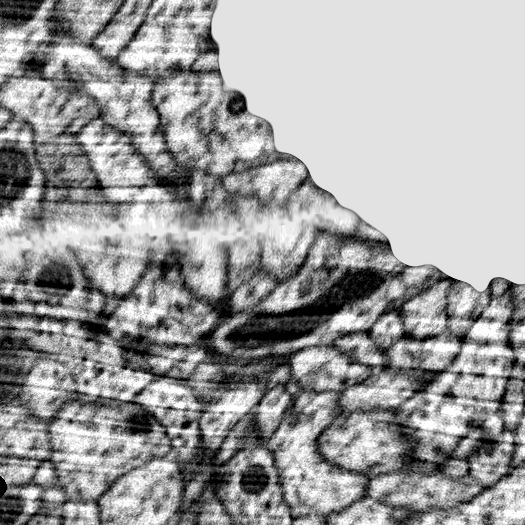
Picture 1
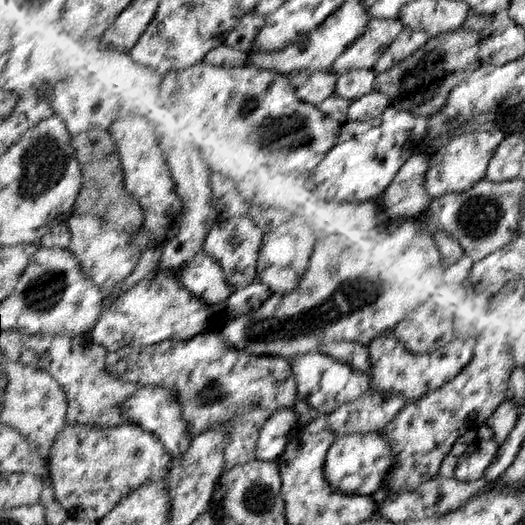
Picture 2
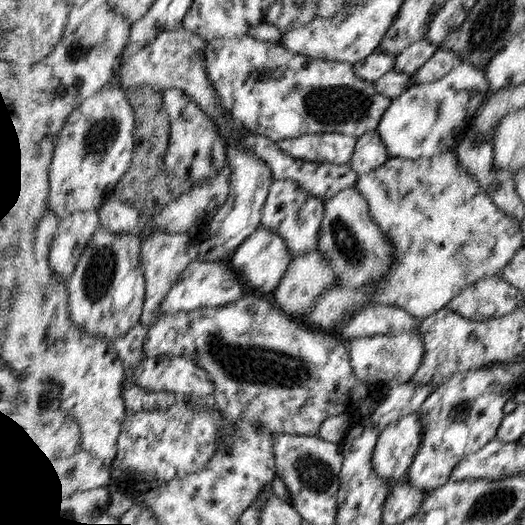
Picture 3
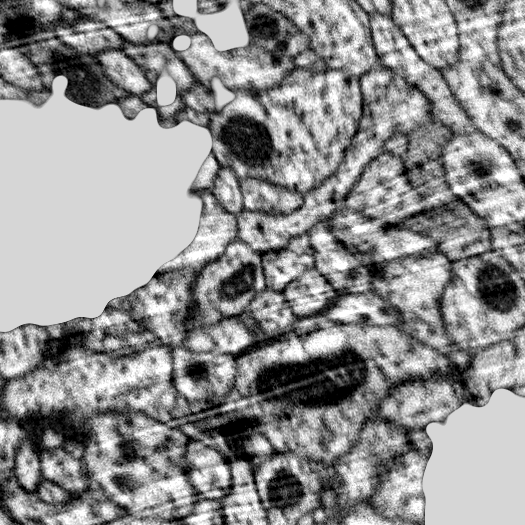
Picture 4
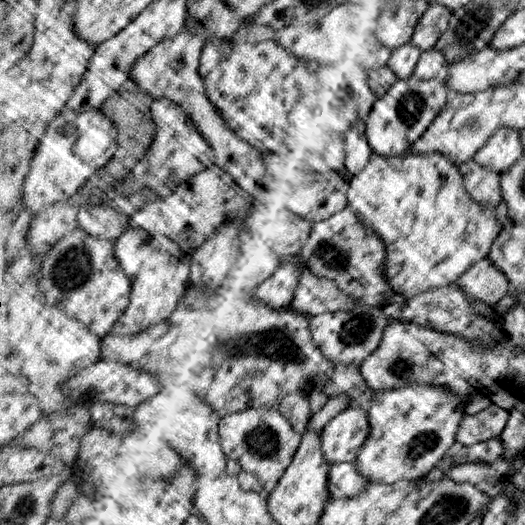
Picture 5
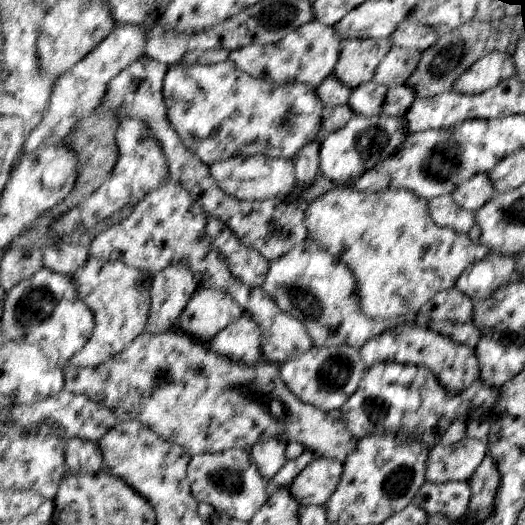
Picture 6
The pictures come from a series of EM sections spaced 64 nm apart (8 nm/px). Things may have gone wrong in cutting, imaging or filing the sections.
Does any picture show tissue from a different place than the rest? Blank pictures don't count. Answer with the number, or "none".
none

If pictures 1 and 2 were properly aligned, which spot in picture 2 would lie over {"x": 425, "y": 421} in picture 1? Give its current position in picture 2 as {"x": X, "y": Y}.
{"x": 421, "y": 431}

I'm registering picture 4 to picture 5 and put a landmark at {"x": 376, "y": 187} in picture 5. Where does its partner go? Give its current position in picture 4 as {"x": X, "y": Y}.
{"x": 209, "y": 216}

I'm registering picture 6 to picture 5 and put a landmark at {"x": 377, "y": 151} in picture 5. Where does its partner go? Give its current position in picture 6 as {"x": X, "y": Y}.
{"x": 332, "y": 181}

